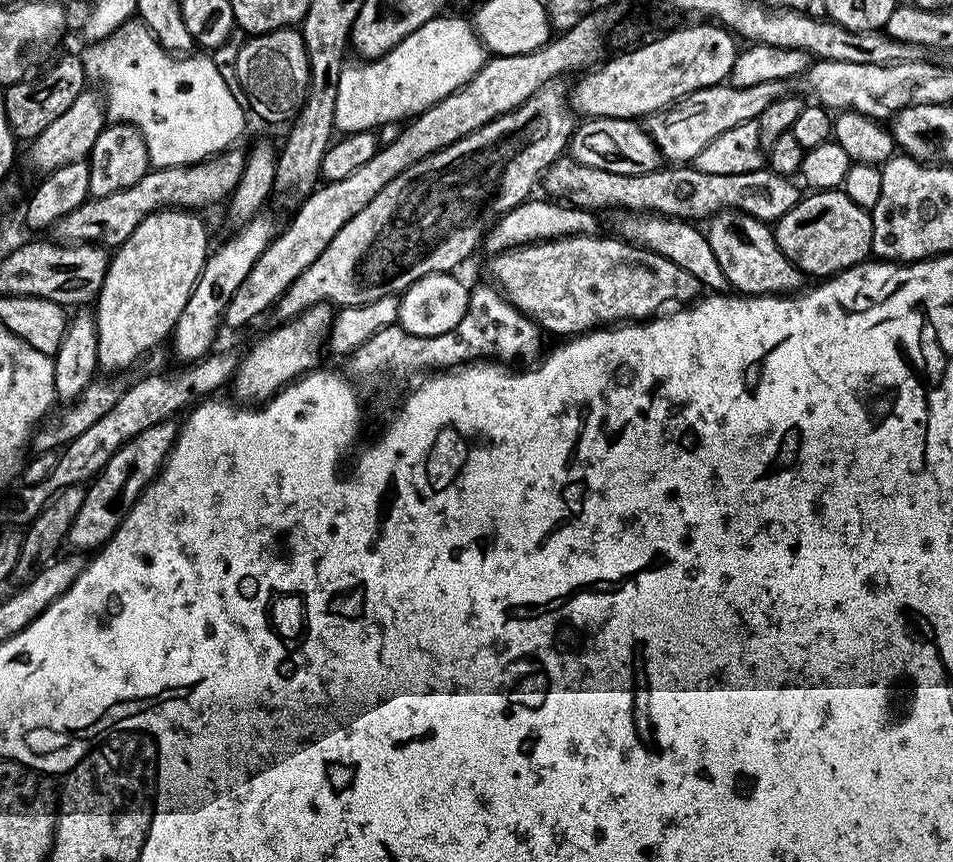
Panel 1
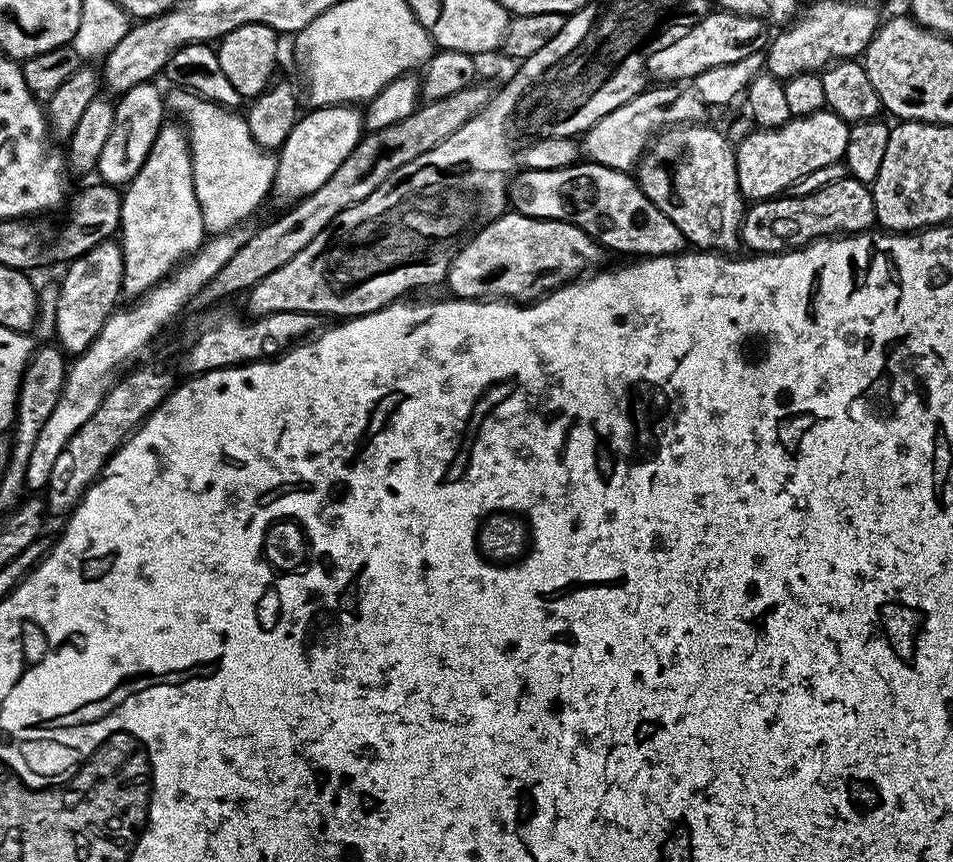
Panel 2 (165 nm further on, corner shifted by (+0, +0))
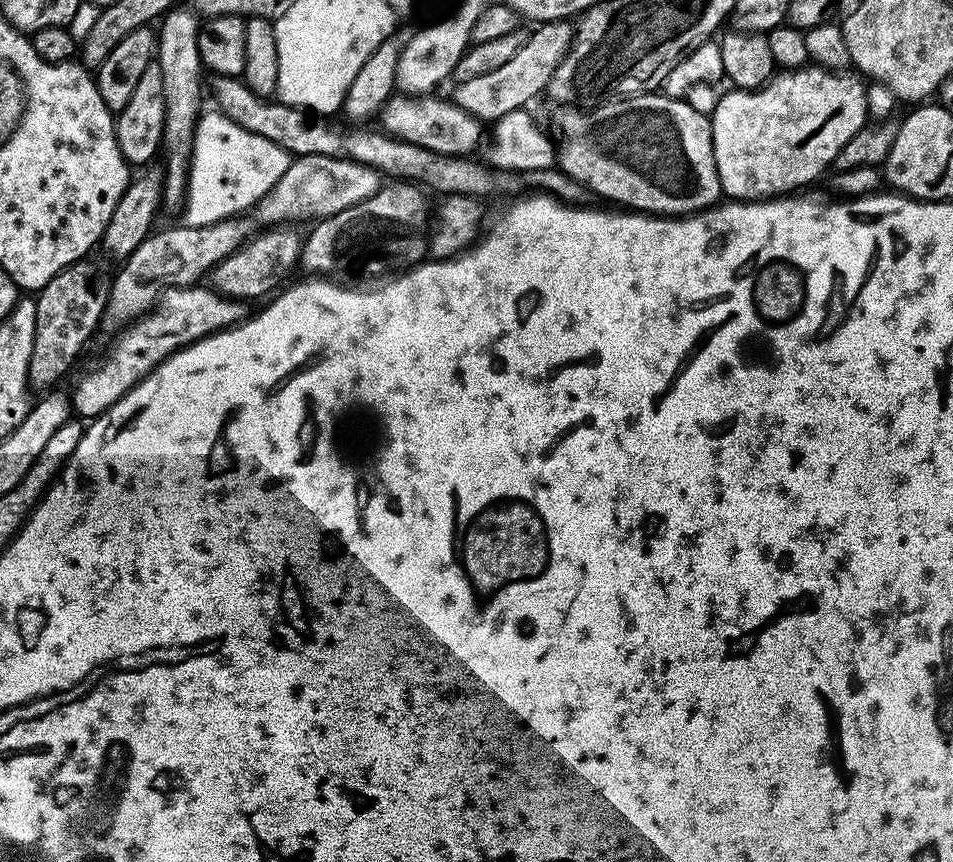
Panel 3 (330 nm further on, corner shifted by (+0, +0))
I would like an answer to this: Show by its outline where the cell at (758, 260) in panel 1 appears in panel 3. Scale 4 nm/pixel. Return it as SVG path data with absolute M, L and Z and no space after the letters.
M628 94L623 98L605 99L591 110L569 112L572 113L564 120L564 137L558 140L558 168L570 179L577 180L591 195L593 192L604 200L613 200L616 203L613 205L628 210L677 218L702 212L721 199L718 168L714 166L711 119L694 110L684 98Z

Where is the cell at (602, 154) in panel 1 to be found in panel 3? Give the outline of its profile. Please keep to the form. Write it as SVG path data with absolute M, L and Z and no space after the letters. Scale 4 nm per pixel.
M394 94L380 109L378 113L379 127L389 136L395 136L397 140L405 140L407 144L422 146L431 152L437 152L439 156L467 157L480 144L481 121L472 116L466 110L462 110L451 99L439 100L439 95L410 96L407 94Z

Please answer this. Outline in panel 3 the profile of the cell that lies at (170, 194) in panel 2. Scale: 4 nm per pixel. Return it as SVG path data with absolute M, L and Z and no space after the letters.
M177 6L167 13L158 24L158 47L155 63L162 70L162 88L166 93L166 116L164 118L164 139L162 152L164 164L164 190L162 200L165 205L183 205L188 186L188 166L192 158L192 135L196 133L196 121L201 113L200 87L205 87L206 69L198 54L201 17L191 7Z

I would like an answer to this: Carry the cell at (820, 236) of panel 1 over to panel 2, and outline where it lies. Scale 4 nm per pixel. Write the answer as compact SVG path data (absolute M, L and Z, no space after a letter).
M846 174L838 182L814 190L814 194L772 197L771 200L751 203L745 209L740 237L741 243L746 248L748 246L751 253L772 255L802 248L814 240L866 232L875 224L871 187Z

